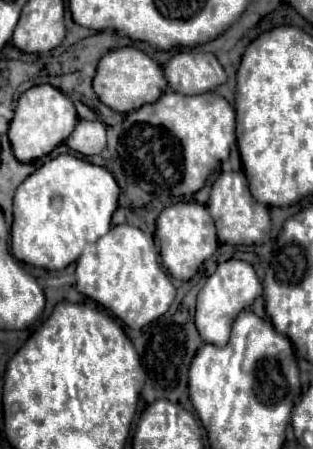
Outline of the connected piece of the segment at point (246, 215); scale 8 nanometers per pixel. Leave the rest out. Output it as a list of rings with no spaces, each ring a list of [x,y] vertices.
[[[223,172],[211,188],[211,198],[207,202],[207,210],[215,220],[217,228],[217,238],[223,244],[243,244],[243,246],[253,246],[253,244],[265,244],[269,242],[269,232],[271,232],[271,218],[269,218],[269,208],[259,204],[251,192],[249,184],[243,172]]]

